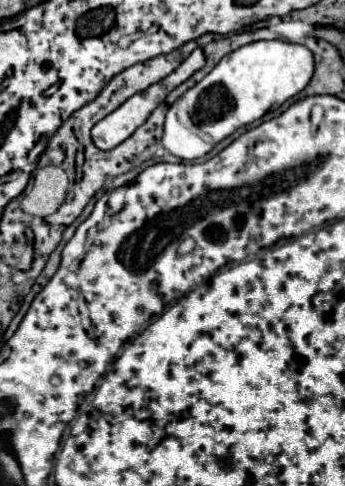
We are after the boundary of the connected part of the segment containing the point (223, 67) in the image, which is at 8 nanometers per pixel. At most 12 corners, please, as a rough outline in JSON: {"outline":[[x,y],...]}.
{"outline":[[241,46],[167,112],[163,146],[203,158],[299,94],[311,50]]}

